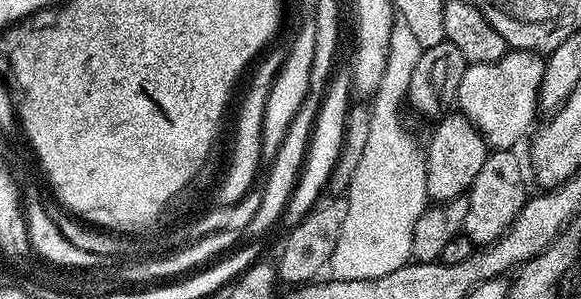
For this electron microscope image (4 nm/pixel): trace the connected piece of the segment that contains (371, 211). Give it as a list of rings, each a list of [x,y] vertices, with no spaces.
[[[400,19],[394,20],[391,27],[391,47],[387,51],[387,67],[383,70],[383,79],[371,98],[371,128],[367,144],[363,146],[363,155],[359,167],[351,178],[349,192],[345,197],[347,219],[343,219],[343,231],[339,231],[339,243],[331,255],[327,269],[338,281],[351,279],[379,279],[399,271],[399,267],[410,264],[413,256],[411,239],[415,235],[415,223],[427,208],[427,171],[425,170],[426,150],[417,146],[417,141],[405,130],[401,122],[401,104],[406,104],[411,87],[411,75],[421,58],[422,47],[419,39]]]

